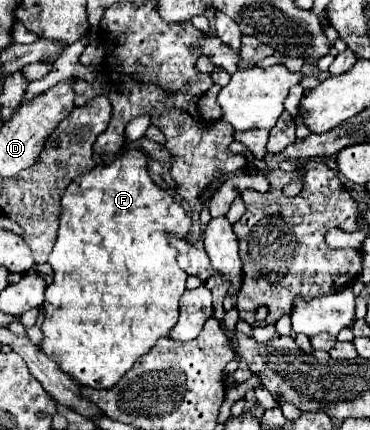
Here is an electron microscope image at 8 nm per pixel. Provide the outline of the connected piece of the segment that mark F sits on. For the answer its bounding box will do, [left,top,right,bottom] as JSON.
[41,151,191,389]

